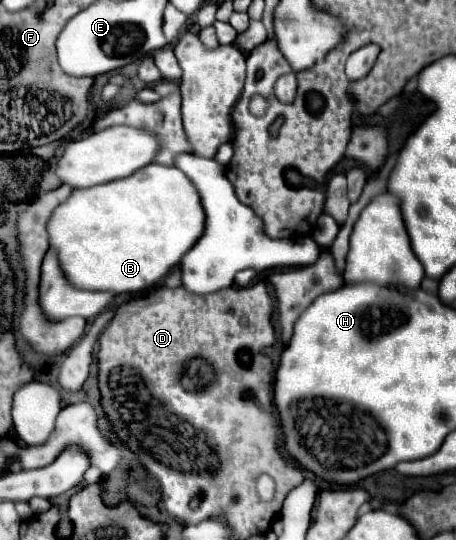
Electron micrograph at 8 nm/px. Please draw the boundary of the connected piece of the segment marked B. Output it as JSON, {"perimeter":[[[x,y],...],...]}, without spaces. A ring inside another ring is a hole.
{"perimeter":[[[153,164],[131,178],[75,190],[55,210],[47,230],[73,286],[125,294],[155,286],[181,262],[203,236],[205,210],[197,188],[179,168]]]}

